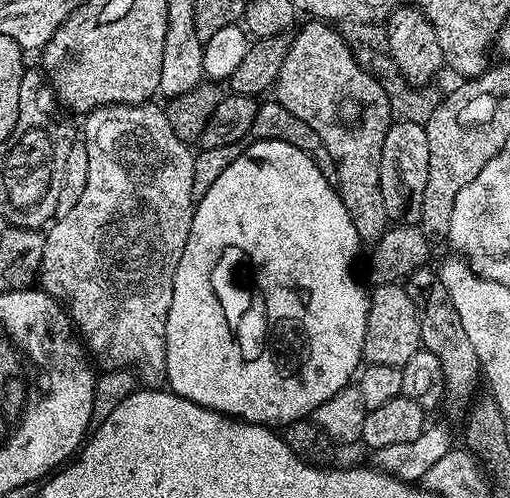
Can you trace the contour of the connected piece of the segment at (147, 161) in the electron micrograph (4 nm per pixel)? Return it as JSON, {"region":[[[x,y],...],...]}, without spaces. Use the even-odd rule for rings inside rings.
{"region":[[[156,102],[107,104],[87,113],[83,120],[84,135],[82,135],[82,141],[86,146],[86,153],[89,154],[86,190],[83,191],[82,198],[75,203],[74,210],[70,211],[70,214],[67,214],[66,217],[57,219],[47,229],[46,250],[42,250],[42,266],[40,267],[38,284],[43,291],[54,297],[65,298],[64,296],[68,296],[66,311],[72,317],[73,325],[78,329],[85,349],[97,361],[100,359],[104,363],[103,367],[105,369],[111,370],[131,366],[145,385],[160,386],[166,380],[166,342],[164,341],[166,318],[170,310],[170,302],[174,298],[174,278],[178,270],[178,262],[182,262],[182,250],[186,250],[186,238],[190,234],[190,226],[192,225],[194,211],[192,187],[194,186],[194,162],[196,157],[193,149],[188,149],[191,147],[185,141],[180,140],[178,134],[174,134],[174,130],[170,130],[167,111],[161,105],[159,108]]]}

